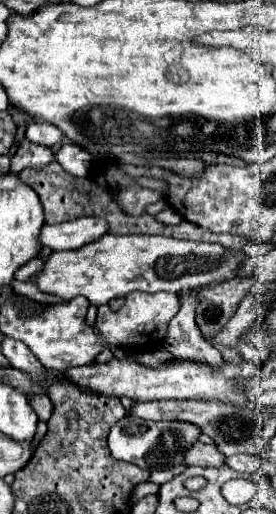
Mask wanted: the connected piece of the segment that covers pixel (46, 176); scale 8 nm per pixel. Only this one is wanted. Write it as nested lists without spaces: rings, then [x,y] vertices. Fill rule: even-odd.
[[[51,162],[49,166],[41,168],[41,170],[33,170],[33,168],[25,168],[21,174],[21,180],[25,184],[29,184],[41,198],[41,204],[45,208],[45,224],[59,224],[59,222],[67,222],[67,220],[75,220],[79,216],[95,216],[95,218],[105,218],[109,232],[111,234],[163,234],[163,236],[171,236],[171,238],[183,238],[183,240],[197,240],[197,242],[213,242],[213,244],[221,244],[231,252],[237,254],[245,254],[243,246],[253,242],[251,238],[241,238],[239,234],[213,234],[201,226],[195,226],[187,220],[183,220],[177,226],[167,226],[159,220],[155,220],[155,216],[151,214],[143,214],[143,216],[129,216],[123,214],[119,210],[119,206],[109,198],[109,194],[105,192],[105,188],[93,184],[91,178],[77,178],[69,172],[65,172],[61,168],[59,162]]]

